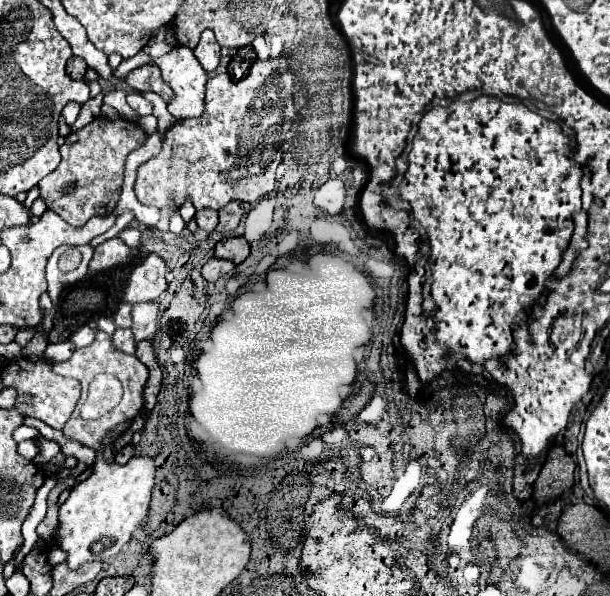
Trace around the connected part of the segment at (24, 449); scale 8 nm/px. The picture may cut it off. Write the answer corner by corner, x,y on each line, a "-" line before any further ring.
22,441
20,445
18,445
18,453
22,455
22,457
26,457
26,459
34,459
36,455
38,455
38,445
34,443
34,441

